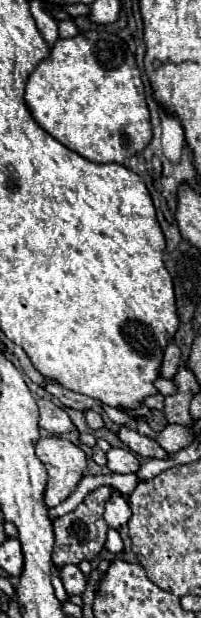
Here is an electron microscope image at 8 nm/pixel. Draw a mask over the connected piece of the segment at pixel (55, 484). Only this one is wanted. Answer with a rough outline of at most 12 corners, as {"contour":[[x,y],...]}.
{"contour":[[41,438],[35,454],[49,472],[45,504],[75,492],[87,456],[71,440]]}

